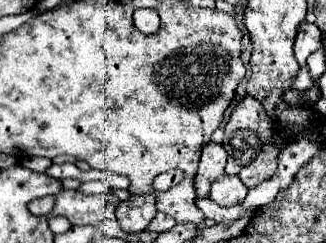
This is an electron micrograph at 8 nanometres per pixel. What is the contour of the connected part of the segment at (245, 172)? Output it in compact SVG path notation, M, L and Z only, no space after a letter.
M270 139L264 145L264 149L258 153L258 157L238 173L238 177L242 179L242 183L246 187L254 187L254 185L266 181L270 175L274 175L278 153L280 153L280 149L276 149L272 145L272 139Z

